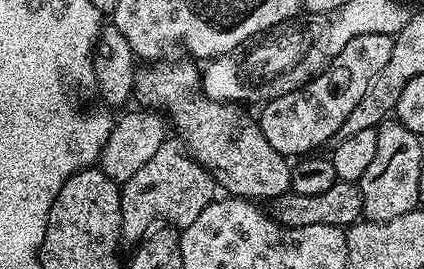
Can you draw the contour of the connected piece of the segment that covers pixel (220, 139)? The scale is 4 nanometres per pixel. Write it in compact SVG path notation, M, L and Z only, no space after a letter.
M165 59L152 67L145 67L136 74L135 97L142 106L150 110L160 111L167 118L168 124L177 128L176 136L182 145L189 150L190 157L209 170L214 181L226 194L246 199L256 199L258 202L272 202L284 193L292 190L291 175L293 174L290 162L263 135L260 124L240 113L236 104L225 104L221 101L212 101L202 93L202 70L193 66L192 60L173 61Z

